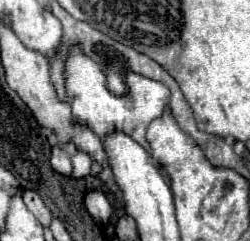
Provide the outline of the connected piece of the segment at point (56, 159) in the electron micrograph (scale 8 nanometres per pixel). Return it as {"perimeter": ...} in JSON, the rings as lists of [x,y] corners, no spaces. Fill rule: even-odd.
{"perimeter":[[[55,146],[55,148],[51,150],[51,160],[49,160],[49,162],[51,162],[53,170],[55,170],[55,172],[59,172],[59,174],[63,174],[63,176],[69,176],[69,174],[71,174],[71,170],[73,170],[69,154],[67,154],[67,152],[63,152],[59,146]]]}

